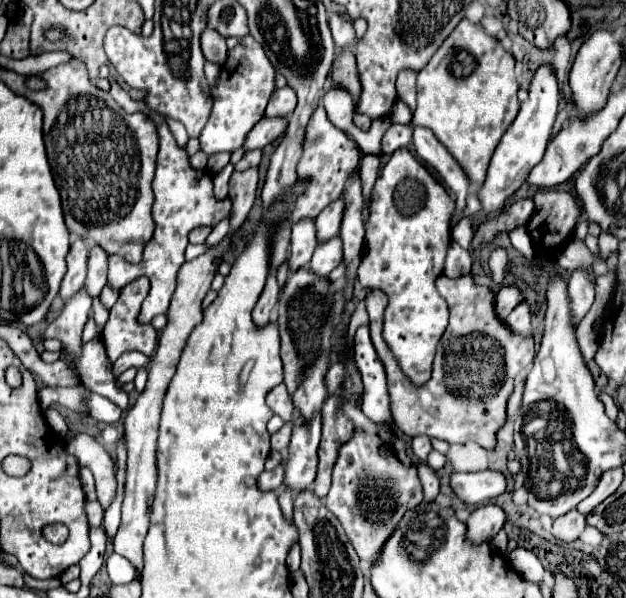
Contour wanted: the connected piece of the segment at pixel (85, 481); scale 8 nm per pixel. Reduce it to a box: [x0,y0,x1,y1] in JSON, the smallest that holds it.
[79,467,97,501]

